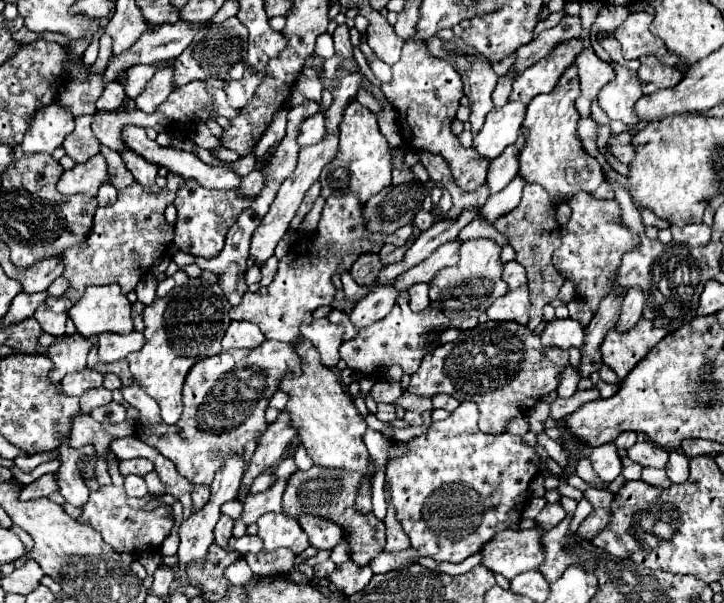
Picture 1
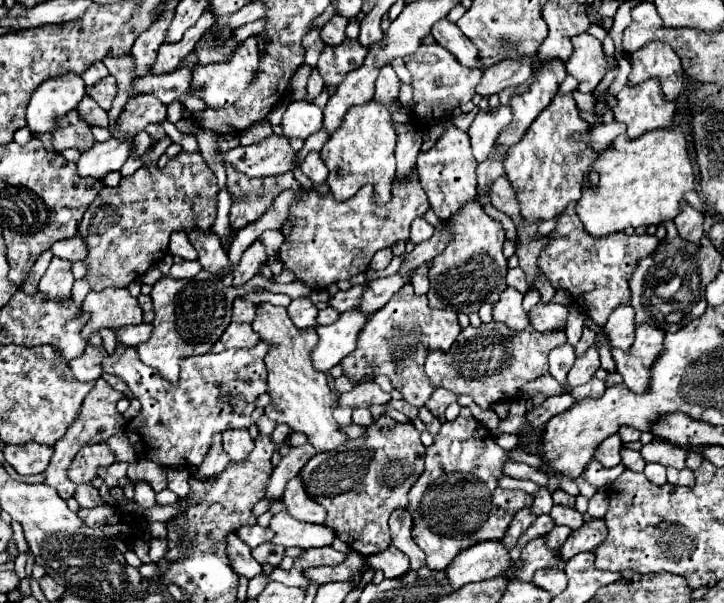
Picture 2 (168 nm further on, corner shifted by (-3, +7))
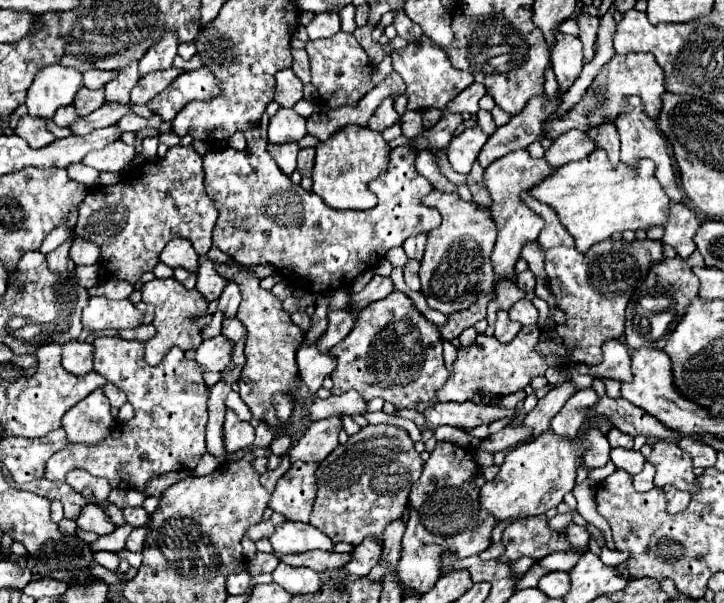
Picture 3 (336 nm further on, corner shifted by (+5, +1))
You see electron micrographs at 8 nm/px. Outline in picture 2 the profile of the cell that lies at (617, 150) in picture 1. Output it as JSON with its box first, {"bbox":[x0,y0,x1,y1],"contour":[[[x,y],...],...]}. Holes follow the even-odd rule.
{"bbox":[586,121,624,153],"contour":[[[618,121],[600,123],[600,125],[588,129],[588,139],[586,141],[596,153],[600,153],[622,133],[624,133],[624,123],[618,123]]]}

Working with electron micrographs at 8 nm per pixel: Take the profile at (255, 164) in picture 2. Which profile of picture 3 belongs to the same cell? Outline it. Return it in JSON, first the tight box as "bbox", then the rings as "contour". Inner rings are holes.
{"bbox":[268,143,298,175],"contour":[[[292,143],[292,145],[268,145],[268,153],[270,157],[276,161],[276,165],[280,167],[282,173],[286,175],[292,175],[294,169],[296,169],[296,155],[298,155],[298,145]]]}

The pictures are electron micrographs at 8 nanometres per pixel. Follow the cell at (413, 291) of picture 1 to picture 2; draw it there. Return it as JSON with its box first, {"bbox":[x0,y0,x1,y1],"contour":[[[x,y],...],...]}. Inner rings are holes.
{"bbox":[410,267,428,295],"contour":[[[418,267],[414,273],[412,273],[412,279],[410,279],[410,283],[414,285],[414,291],[418,293],[418,295],[424,295],[426,291],[428,291],[428,267]]]}

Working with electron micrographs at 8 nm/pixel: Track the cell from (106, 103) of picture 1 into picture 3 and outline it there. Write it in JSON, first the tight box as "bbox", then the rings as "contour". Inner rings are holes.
{"bbox":[74,89,106,117],"contour":[[[80,89],[76,93],[76,99],[74,99],[74,107],[76,111],[84,117],[92,111],[96,111],[100,105],[106,103],[106,97],[104,97],[104,89],[96,89],[96,91],[90,91],[90,89]]]}

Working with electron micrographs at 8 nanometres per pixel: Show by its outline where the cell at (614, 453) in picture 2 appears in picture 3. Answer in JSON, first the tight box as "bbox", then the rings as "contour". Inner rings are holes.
{"bbox":[582,429,610,469],"contour":[[[590,429],[590,433],[586,435],[586,453],[584,453],[584,457],[582,457],[582,461],[584,461],[584,465],[586,465],[586,469],[594,469],[594,467],[604,467],[608,461],[610,461],[610,457],[608,457],[608,453],[610,453],[610,443],[608,443],[608,439],[606,439],[606,435],[604,433],[600,433],[598,429]]]}

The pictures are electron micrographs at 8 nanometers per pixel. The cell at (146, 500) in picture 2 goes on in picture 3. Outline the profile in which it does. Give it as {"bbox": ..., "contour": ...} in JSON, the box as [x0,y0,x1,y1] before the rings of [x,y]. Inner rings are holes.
{"bbox":[124,507,148,527],"contour":[[[124,507],[124,519],[132,527],[140,527],[148,521],[148,513],[144,507]]]}

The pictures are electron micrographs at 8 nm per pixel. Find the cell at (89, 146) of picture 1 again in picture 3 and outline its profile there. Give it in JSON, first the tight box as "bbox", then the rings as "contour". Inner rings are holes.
{"bbox":[14,115,56,149],"contour":[[[28,115],[18,121],[18,127],[16,127],[14,133],[20,135],[32,149],[42,149],[56,139],[48,131],[46,121],[40,121],[40,119],[34,119],[34,117],[28,117]]]}

